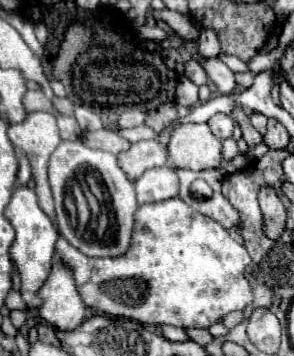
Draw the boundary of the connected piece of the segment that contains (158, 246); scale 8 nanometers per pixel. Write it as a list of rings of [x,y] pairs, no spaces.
[[[180,197],[166,199],[160,203],[140,205],[136,211],[132,247],[124,257],[104,257],[94,259],[72,247],[62,235],[56,241],[56,255],[60,261],[72,269],[74,283],[84,305],[114,317],[128,317],[140,323],[154,325],[174,325],[174,327],[208,327],[218,323],[222,315],[244,309],[252,303],[252,291],[244,279],[244,269],[250,265],[250,255],[246,249],[234,241],[228,231],[210,217],[196,213]]]

